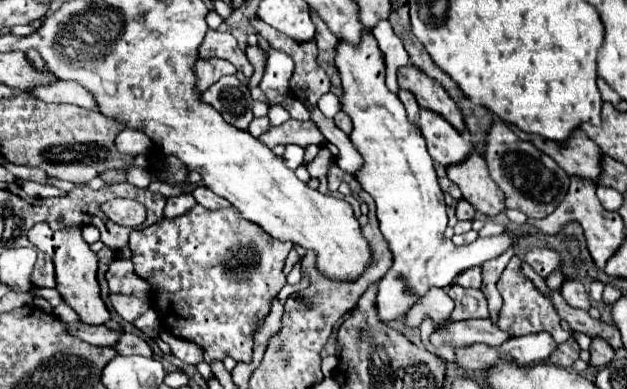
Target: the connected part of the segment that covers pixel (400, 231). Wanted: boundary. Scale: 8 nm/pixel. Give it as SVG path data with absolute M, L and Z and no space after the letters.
M364 30L360 46L340 42L336 48L336 66L344 86L340 98L342 110L354 124L350 140L366 162L354 176L374 198L380 230L392 252L392 266L378 284L376 316L380 322L400 320L430 288L450 286L462 270L482 266L486 260L500 256L516 242L518 234L478 238L468 246L454 246L444 236L446 204L438 186L434 160L426 150L420 130L408 124L404 104L384 84L386 66L372 30Z

